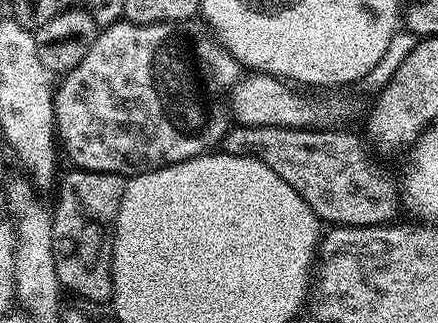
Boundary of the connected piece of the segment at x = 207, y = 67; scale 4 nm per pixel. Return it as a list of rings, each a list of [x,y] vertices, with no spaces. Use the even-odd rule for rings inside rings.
[[[118,21],[112,23],[110,27],[98,30],[95,45],[87,49],[87,57],[79,61],[70,71],[64,72],[65,79],[56,84],[53,96],[53,122],[55,124],[55,134],[60,146],[69,154],[69,159],[74,168],[82,171],[102,171],[103,173],[115,173],[132,177],[142,175],[148,171],[154,171],[160,167],[170,167],[176,163],[182,163],[188,159],[195,159],[198,155],[203,155],[214,150],[213,147],[222,142],[226,132],[229,131],[231,120],[225,116],[225,111],[221,108],[220,99],[224,97],[225,90],[242,82],[243,68],[238,63],[237,58],[227,50],[225,44],[217,38],[216,34],[204,22],[193,21],[188,25],[182,25],[177,21],[167,23],[131,23],[128,21]]]

